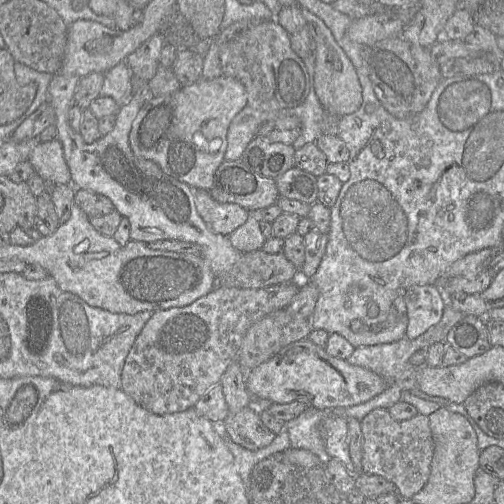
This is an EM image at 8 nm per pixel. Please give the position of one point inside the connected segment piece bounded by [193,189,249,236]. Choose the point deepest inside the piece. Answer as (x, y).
(223, 218)

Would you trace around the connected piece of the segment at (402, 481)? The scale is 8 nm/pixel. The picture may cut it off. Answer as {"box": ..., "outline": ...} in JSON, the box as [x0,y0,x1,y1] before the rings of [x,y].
{"box":[361,408,434,500],"outline":[[[378,408],[361,420],[361,431],[363,434],[362,473],[378,475],[392,482],[401,499],[410,500],[423,489],[431,474],[434,454],[434,441],[428,416],[417,414],[409,420],[396,421],[391,417],[388,409]]]}

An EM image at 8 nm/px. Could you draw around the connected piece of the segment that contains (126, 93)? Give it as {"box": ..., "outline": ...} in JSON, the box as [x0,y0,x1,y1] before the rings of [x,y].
{"box":[99,61,132,108],"outline":[[[121,61],[104,73],[104,82],[99,96],[113,98],[121,108],[132,95],[132,73],[127,63]]]}

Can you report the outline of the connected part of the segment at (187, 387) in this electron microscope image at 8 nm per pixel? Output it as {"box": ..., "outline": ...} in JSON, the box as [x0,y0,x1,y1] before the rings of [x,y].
{"box":[122,281,300,415],"outline":[[[292,281],[261,289],[217,285],[193,303],[154,311],[133,343],[122,368],[122,390],[144,409],[158,415],[182,412],[195,406],[211,387],[220,384],[228,366],[237,358],[248,329],[264,316],[286,308],[300,288]]]}

